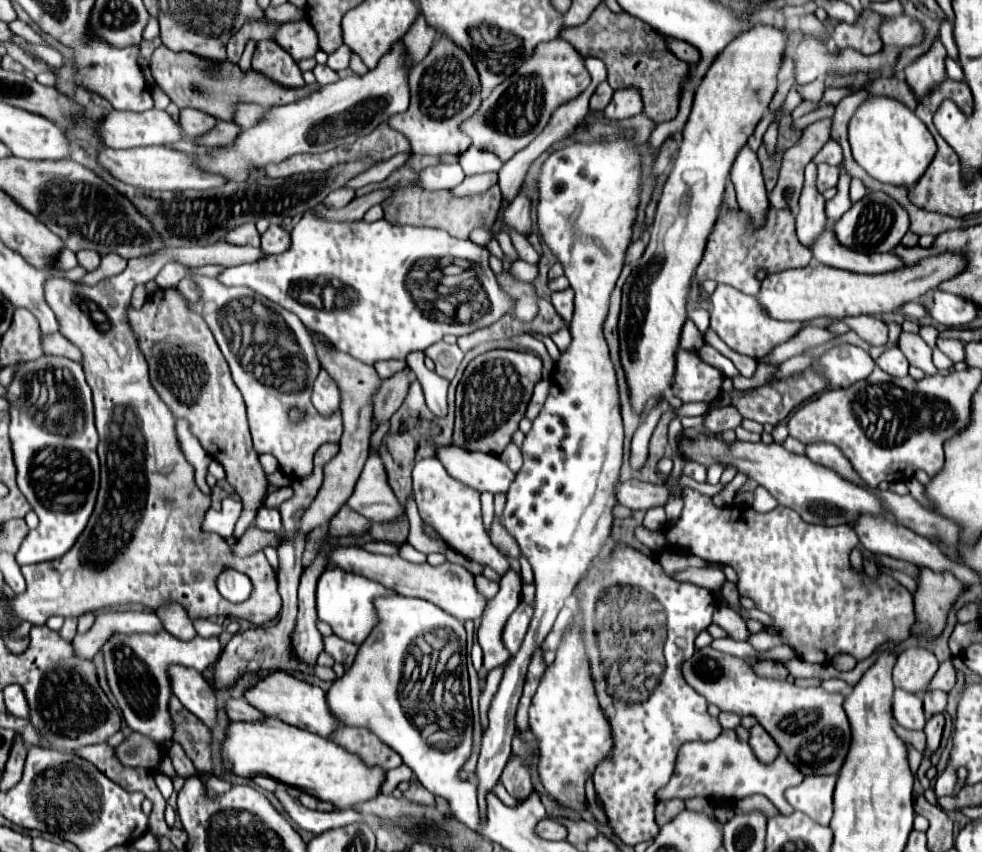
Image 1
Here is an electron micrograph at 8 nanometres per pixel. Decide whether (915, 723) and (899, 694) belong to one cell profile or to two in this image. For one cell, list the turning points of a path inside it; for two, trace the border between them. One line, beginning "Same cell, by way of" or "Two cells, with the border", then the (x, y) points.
Same cell, by way of (919, 719)

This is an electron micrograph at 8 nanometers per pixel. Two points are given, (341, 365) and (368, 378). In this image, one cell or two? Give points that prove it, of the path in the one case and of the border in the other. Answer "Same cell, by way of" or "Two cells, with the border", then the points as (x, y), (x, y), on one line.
Same cell, by way of (355, 366)

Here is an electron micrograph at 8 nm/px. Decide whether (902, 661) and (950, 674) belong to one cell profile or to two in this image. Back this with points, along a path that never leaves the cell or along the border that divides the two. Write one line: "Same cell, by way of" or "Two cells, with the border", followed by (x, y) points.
Two cells, with the border (923, 693), (925, 686), (928, 686), (930, 679), (932, 679), (932, 677), (937, 673), (937, 670), (939, 669), (941, 662)

